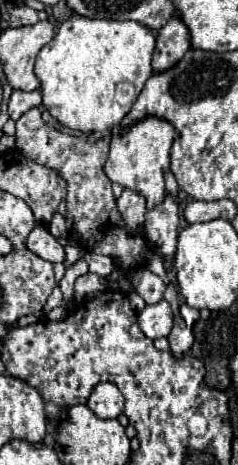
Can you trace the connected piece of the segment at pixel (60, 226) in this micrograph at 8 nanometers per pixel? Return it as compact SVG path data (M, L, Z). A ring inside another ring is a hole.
M54 214L52 222L50 222L50 234L54 238L66 238L70 234L68 232L68 226L66 226L66 220L60 214Z

